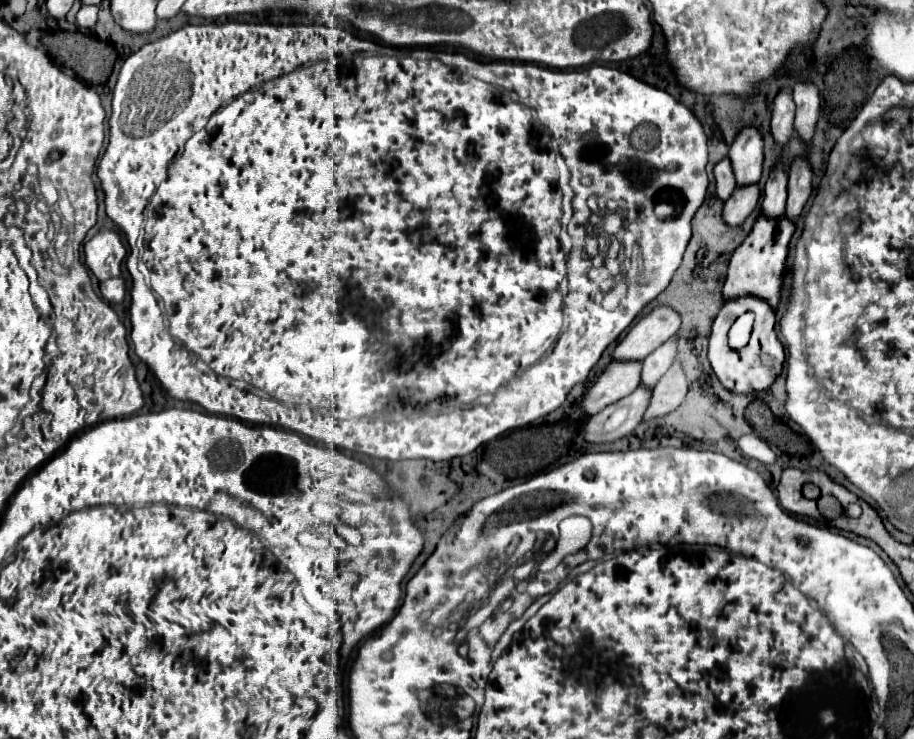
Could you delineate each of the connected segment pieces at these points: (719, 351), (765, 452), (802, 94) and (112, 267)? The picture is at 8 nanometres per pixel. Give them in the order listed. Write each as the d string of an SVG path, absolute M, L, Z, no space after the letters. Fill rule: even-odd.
M738 296L738 298L728 298L720 310L720 314L714 320L712 326L712 334L710 334L710 346L708 346L708 360L712 364L712 370L716 372L718 380L732 392L748 392L748 390L762 390L768 388L774 378L780 374L782 370L782 362L784 362L784 348L776 336L774 330L776 324L776 312L772 310L772 306L768 302L764 302L758 296ZM744 312L754 312L756 314L756 322L754 322L754 330L750 336L750 342L740 348L734 350L728 346L728 332L730 326L734 324L734 320L744 314Z
M746 434L738 440L738 446L742 448L742 452L748 456L748 458L754 458L762 464L772 464L776 462L776 454L770 450L770 446L756 434Z
M796 82L794 84L794 102L796 102L796 120L794 128L808 142L814 134L814 126L820 110L820 94L816 84L812 82Z
M100 230L84 244L84 260L86 266L94 272L94 276L104 282L108 278L122 274L122 262L126 258L126 248L122 238L114 230Z

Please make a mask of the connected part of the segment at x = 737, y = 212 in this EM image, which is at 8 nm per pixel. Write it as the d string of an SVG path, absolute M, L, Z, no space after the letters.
M758 184L736 186L732 196L724 202L724 222L728 222L730 226L742 224L750 216L750 212L756 208L758 198L760 198Z

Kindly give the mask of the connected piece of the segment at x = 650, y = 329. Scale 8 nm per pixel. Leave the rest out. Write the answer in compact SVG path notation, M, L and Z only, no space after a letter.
M668 304L656 306L652 312L642 316L636 326L618 342L614 350L616 360L644 360L656 346L666 342L680 330L682 316Z

